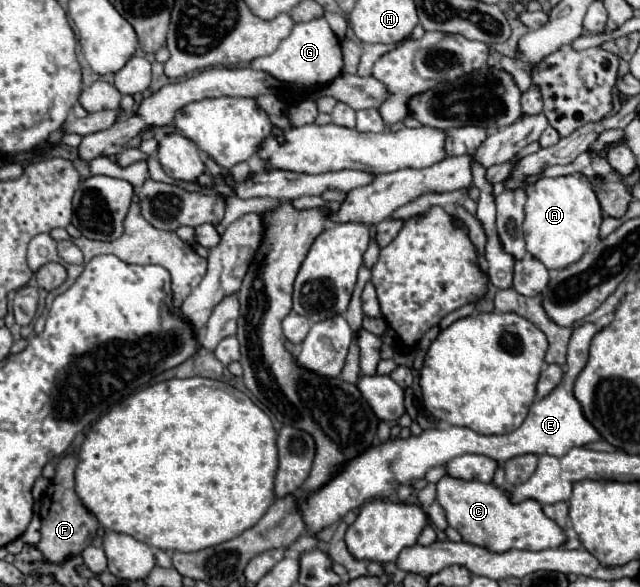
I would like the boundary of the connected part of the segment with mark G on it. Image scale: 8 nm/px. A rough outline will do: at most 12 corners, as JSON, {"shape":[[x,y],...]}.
{"shape":[[327,20],[295,24],[271,56],[255,58],[295,88],[341,74],[343,56]]}

